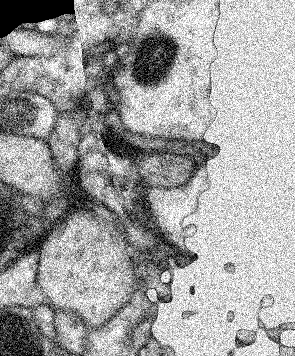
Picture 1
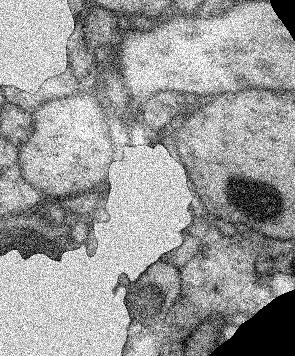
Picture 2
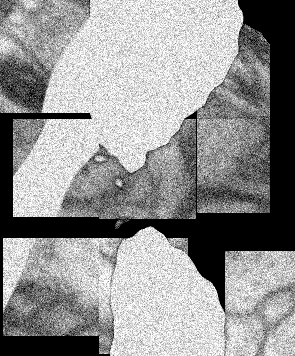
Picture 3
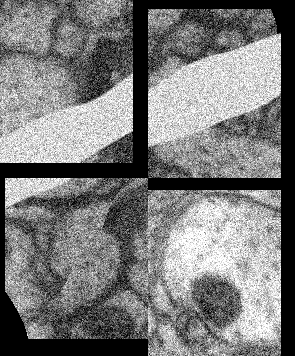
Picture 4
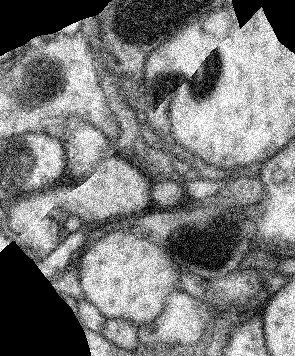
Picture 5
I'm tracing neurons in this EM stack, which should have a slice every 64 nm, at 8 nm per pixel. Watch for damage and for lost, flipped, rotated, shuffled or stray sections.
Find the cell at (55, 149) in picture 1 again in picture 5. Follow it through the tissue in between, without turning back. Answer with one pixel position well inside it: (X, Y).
(84, 139)

